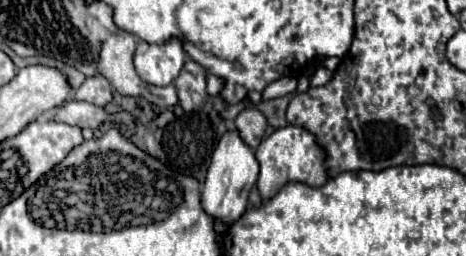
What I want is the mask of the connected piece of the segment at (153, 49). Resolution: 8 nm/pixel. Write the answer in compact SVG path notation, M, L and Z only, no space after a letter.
M171 38L165 44L139 42L135 52L135 68L147 84L167 86L179 76L185 56L181 38Z

